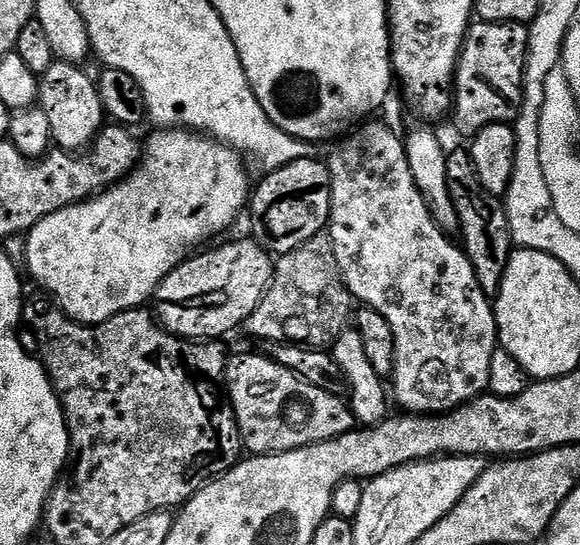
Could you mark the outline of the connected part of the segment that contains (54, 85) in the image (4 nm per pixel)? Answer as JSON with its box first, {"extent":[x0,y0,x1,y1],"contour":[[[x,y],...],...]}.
{"extent":[37,60,106,151],"contour":[[[54,60],[53,65],[40,74],[37,87],[39,108],[51,123],[53,140],[66,151],[81,151],[92,146],[106,120],[105,108],[97,91],[97,82],[92,76],[89,78],[81,68],[80,64],[72,61]]]}

